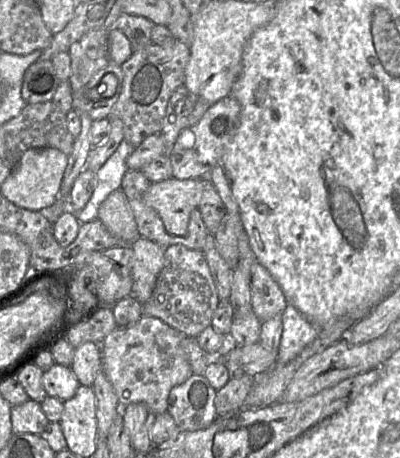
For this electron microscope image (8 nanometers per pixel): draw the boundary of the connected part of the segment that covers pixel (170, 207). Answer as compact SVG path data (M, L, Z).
M170 178L151 183L143 201L158 213L170 234L183 236L187 233L191 212L198 208L203 189L203 178Z

